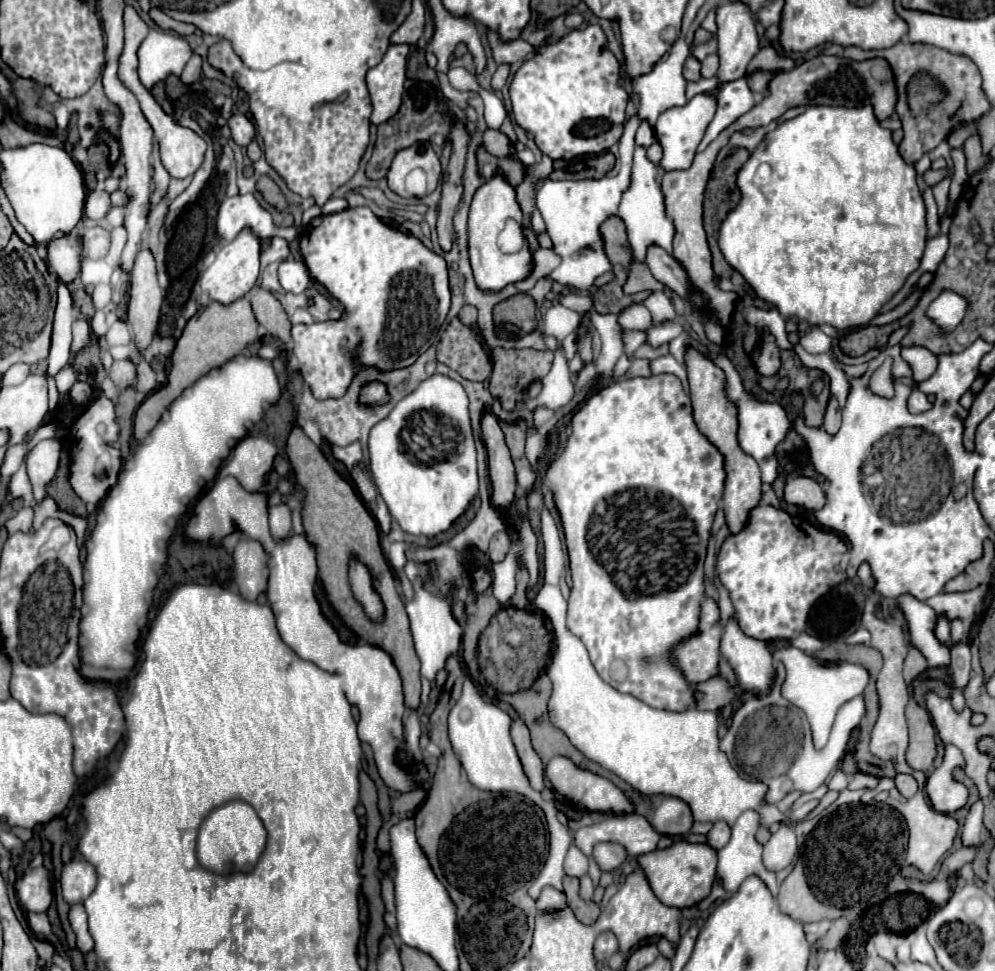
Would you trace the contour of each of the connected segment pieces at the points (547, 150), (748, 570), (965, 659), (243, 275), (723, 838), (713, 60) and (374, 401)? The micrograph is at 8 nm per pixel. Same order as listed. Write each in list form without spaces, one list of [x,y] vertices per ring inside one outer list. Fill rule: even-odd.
[[[597,23],[587,25],[585,29],[573,29],[561,41],[545,49],[545,55],[543,55],[547,57],[545,61],[539,61],[539,57],[531,57],[523,61],[517,73],[513,75],[513,81],[509,85],[513,117],[521,129],[533,133],[533,139],[539,151],[543,155],[549,155],[551,159],[569,161],[577,155],[607,151],[611,145],[619,141],[623,133],[627,93],[619,83],[619,77],[621,77],[619,63],[609,49],[603,51],[603,43],[607,43],[607,37]]]
[[[771,505],[751,511],[751,527],[725,539],[717,573],[731,595],[741,631],[761,641],[795,639],[807,623],[813,603],[845,579],[847,545],[825,529],[809,523],[795,523],[791,515]]]
[[[959,643],[951,647],[951,675],[953,675],[953,685],[959,691],[965,691],[967,683],[969,683],[969,673],[971,673],[971,653],[969,653],[969,645]]]
[[[243,229],[231,243],[219,249],[217,259],[201,275],[201,287],[209,293],[211,299],[221,301],[225,305],[237,301],[255,287],[259,277],[259,257],[261,257],[261,239],[253,235],[251,229]]]
[[[715,823],[713,829],[707,833],[707,845],[709,845],[711,849],[719,851],[721,847],[727,845],[729,837],[731,837],[731,829],[727,827],[727,823]]]
[[[717,53],[707,55],[701,65],[703,65],[703,69],[701,69],[701,75],[703,77],[715,77],[715,73],[719,69],[719,57],[717,57]]]
[[[371,383],[363,389],[361,401],[371,403],[371,405],[383,405],[387,403],[387,389],[383,387],[383,383]]]

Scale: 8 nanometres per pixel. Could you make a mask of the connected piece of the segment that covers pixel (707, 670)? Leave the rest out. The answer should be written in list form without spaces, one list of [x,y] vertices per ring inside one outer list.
[[[707,597],[701,605],[699,631],[673,651],[691,683],[701,683],[717,673],[721,633],[723,625],[719,623],[719,607]]]

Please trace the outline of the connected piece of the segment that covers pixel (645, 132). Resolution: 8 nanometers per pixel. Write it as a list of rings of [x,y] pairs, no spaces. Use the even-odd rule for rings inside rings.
[[[641,123],[641,125],[639,125],[639,131],[637,131],[635,141],[637,141],[639,145],[643,145],[643,147],[649,147],[651,143],[655,143],[655,135],[653,135],[653,129],[651,129],[649,123]]]

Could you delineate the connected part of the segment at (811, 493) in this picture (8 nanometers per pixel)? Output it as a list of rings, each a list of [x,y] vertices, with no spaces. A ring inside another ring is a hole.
[[[793,477],[785,483],[785,501],[807,511],[819,511],[825,505],[825,493],[815,479]]]

